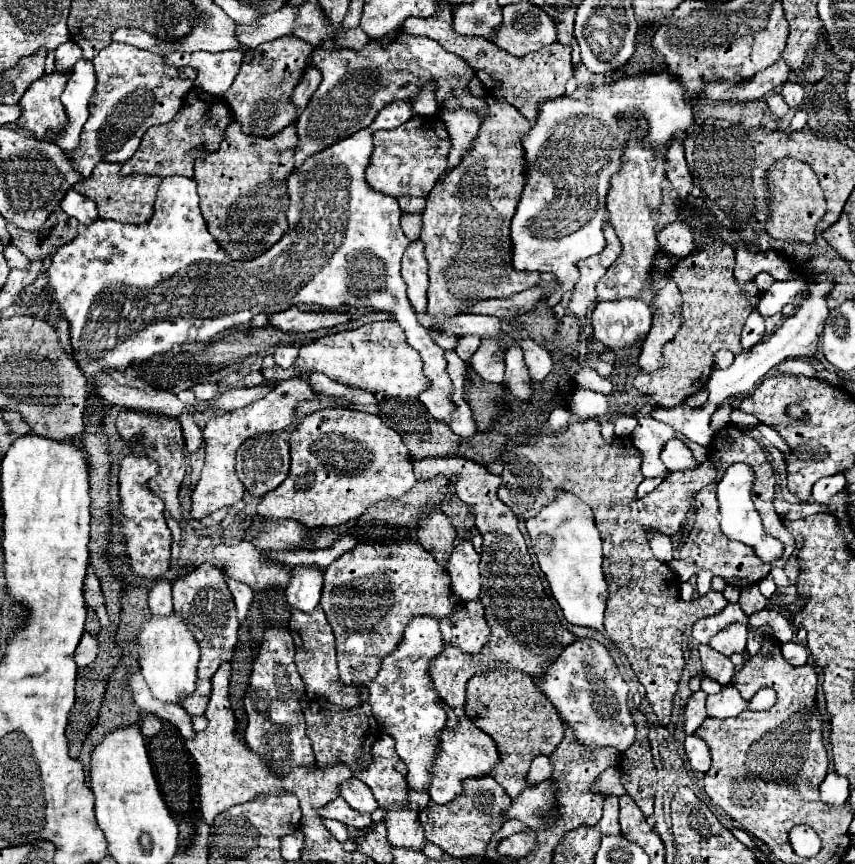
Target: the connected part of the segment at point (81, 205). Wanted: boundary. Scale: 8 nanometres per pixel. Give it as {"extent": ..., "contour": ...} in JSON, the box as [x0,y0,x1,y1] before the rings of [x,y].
{"extent":[60,191,98,223],"contour":[[[68,191],[60,203],[62,211],[70,217],[76,217],[80,223],[92,223],[94,219],[98,219],[98,213],[96,213],[96,207],[94,207],[94,201],[92,199],[86,199],[84,195],[76,193],[76,191]]]}

